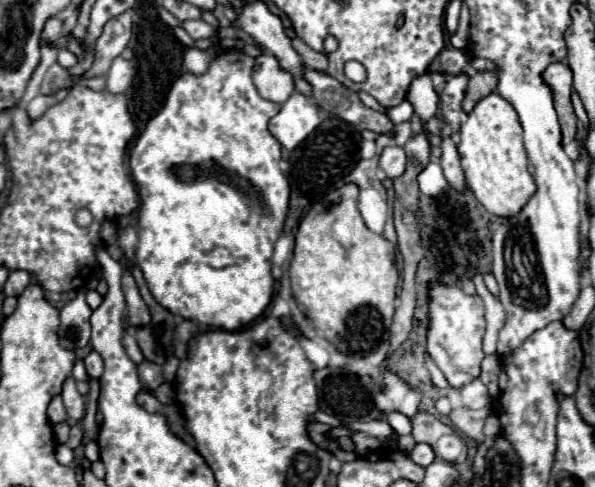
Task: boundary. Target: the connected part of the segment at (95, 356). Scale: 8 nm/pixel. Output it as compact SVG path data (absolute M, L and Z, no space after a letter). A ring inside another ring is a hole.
M92 350L92 352L84 358L84 364L86 364L86 372L88 372L88 376L92 376L92 378L100 378L100 374L102 374L102 358L100 358L98 352Z

